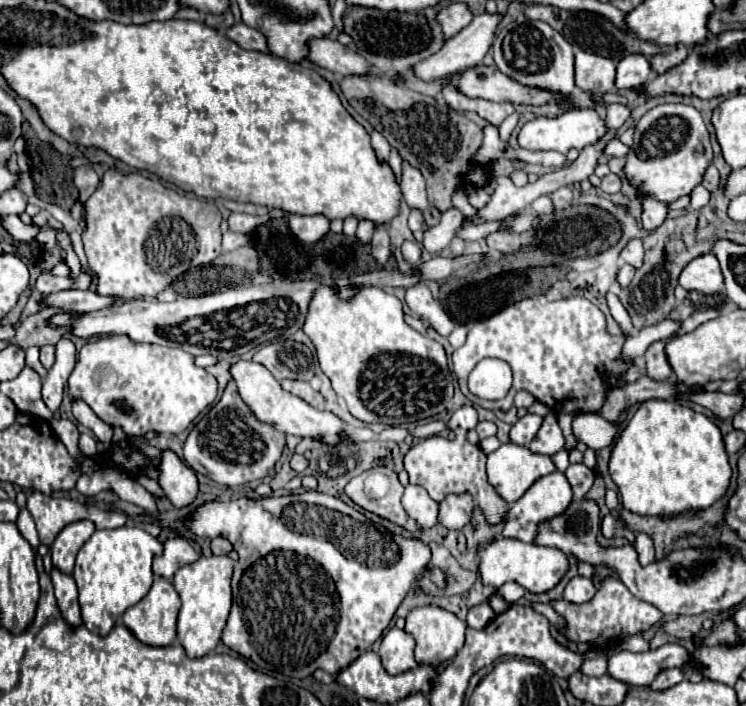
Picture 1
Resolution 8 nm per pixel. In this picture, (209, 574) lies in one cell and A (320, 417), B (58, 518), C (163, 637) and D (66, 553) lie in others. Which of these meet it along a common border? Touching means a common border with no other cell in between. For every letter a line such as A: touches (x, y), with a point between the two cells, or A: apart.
A: apart
B: apart
C: touches (179, 608)
D: apart

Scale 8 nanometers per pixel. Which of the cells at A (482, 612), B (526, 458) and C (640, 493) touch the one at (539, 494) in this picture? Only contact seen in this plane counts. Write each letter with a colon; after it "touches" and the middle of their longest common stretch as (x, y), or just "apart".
A: apart
B: touches (533, 483)
C: apart

